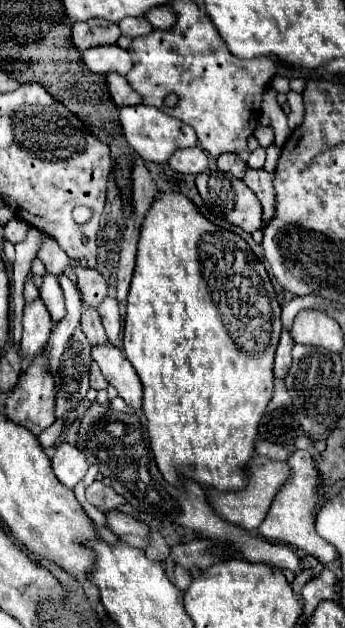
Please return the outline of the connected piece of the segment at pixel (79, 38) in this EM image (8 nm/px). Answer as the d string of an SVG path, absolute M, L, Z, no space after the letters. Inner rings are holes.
M90 19L72 25L72 45L76 49L88 49L96 45L116 43L120 37L120 29L116 23L104 19Z

